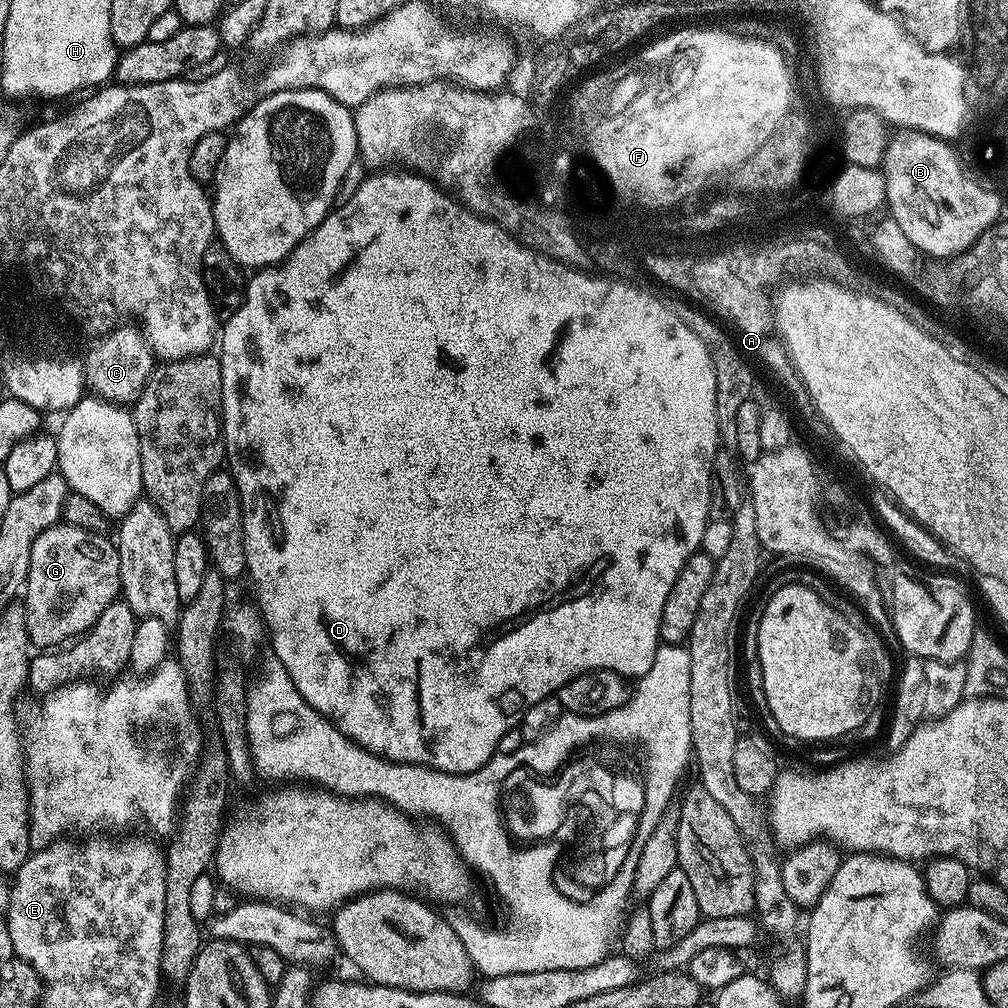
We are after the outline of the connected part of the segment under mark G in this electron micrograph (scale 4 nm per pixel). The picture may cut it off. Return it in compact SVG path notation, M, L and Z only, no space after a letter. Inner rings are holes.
M61 522L53 528L47 528L34 542L30 550L28 582L22 592L26 605L26 626L28 638L33 645L40 648L52 648L55 644L67 645L84 635L98 622L102 610L110 606L121 595L119 550L117 545L107 540L100 532L91 532L80 524Z

